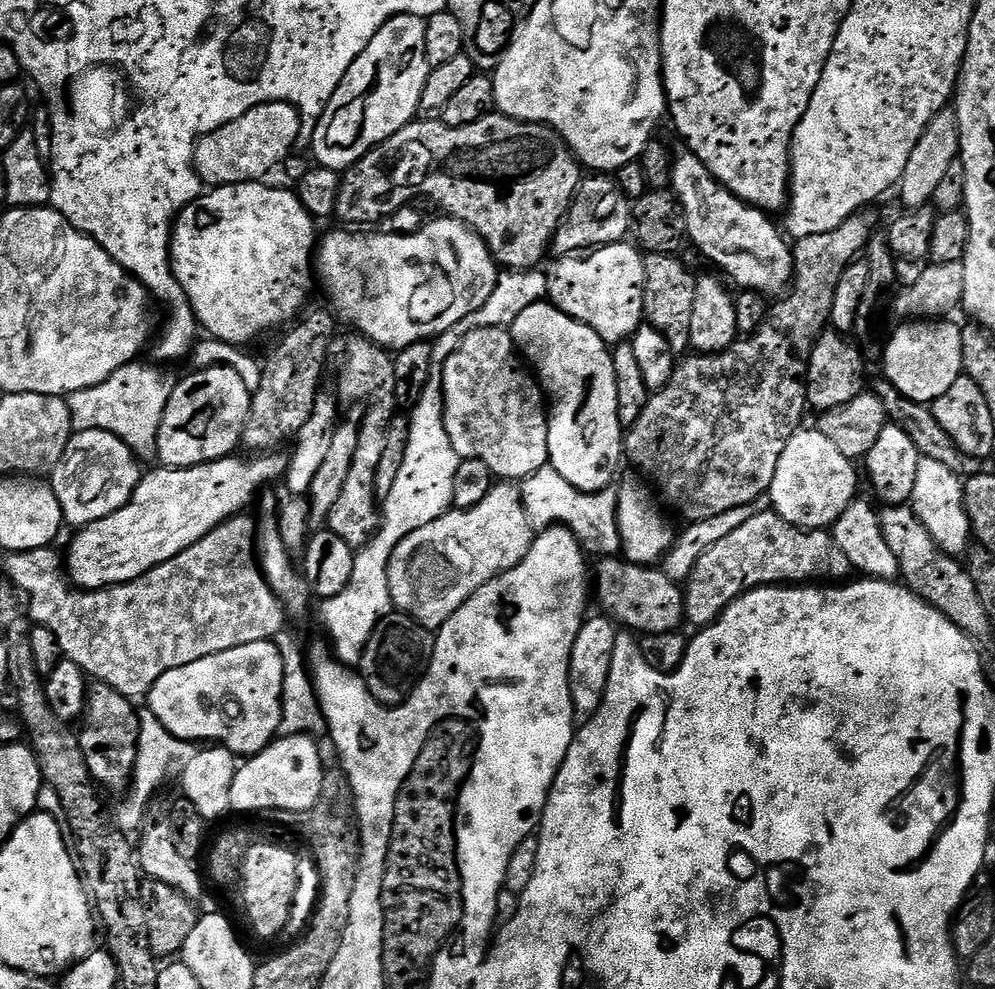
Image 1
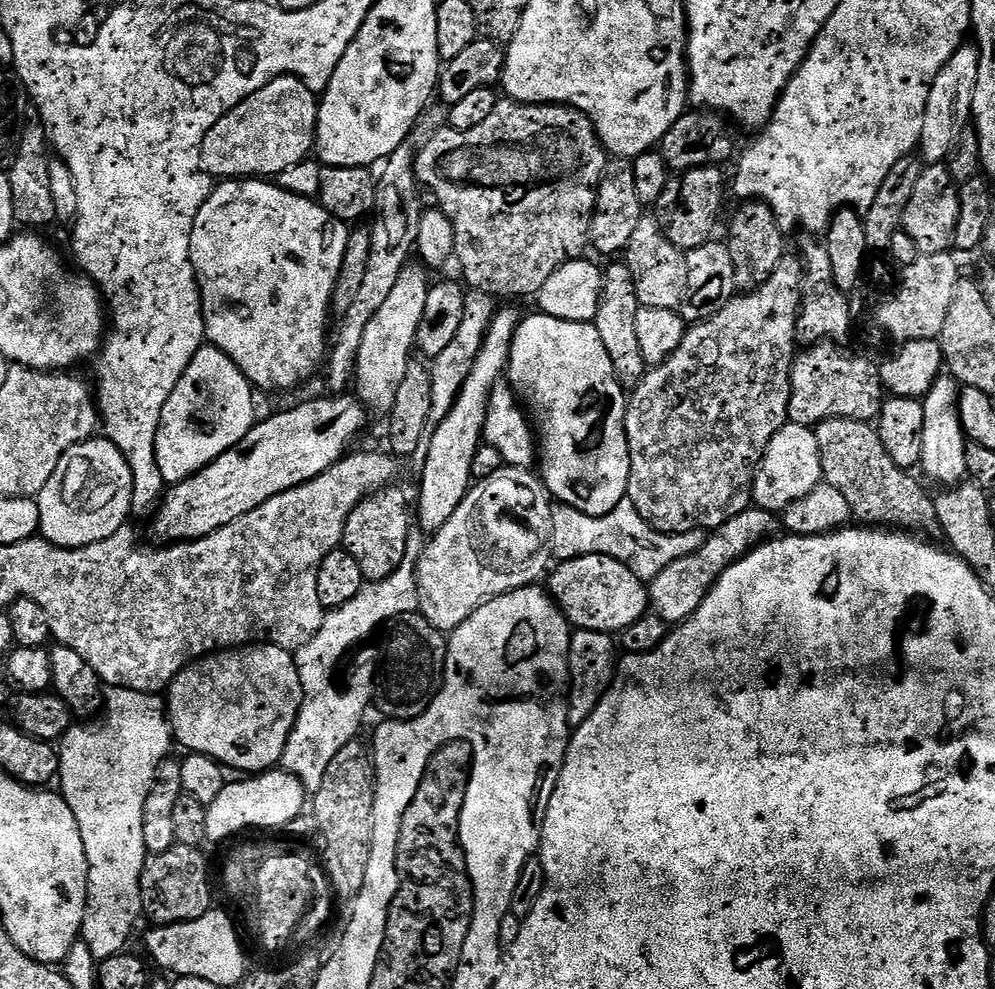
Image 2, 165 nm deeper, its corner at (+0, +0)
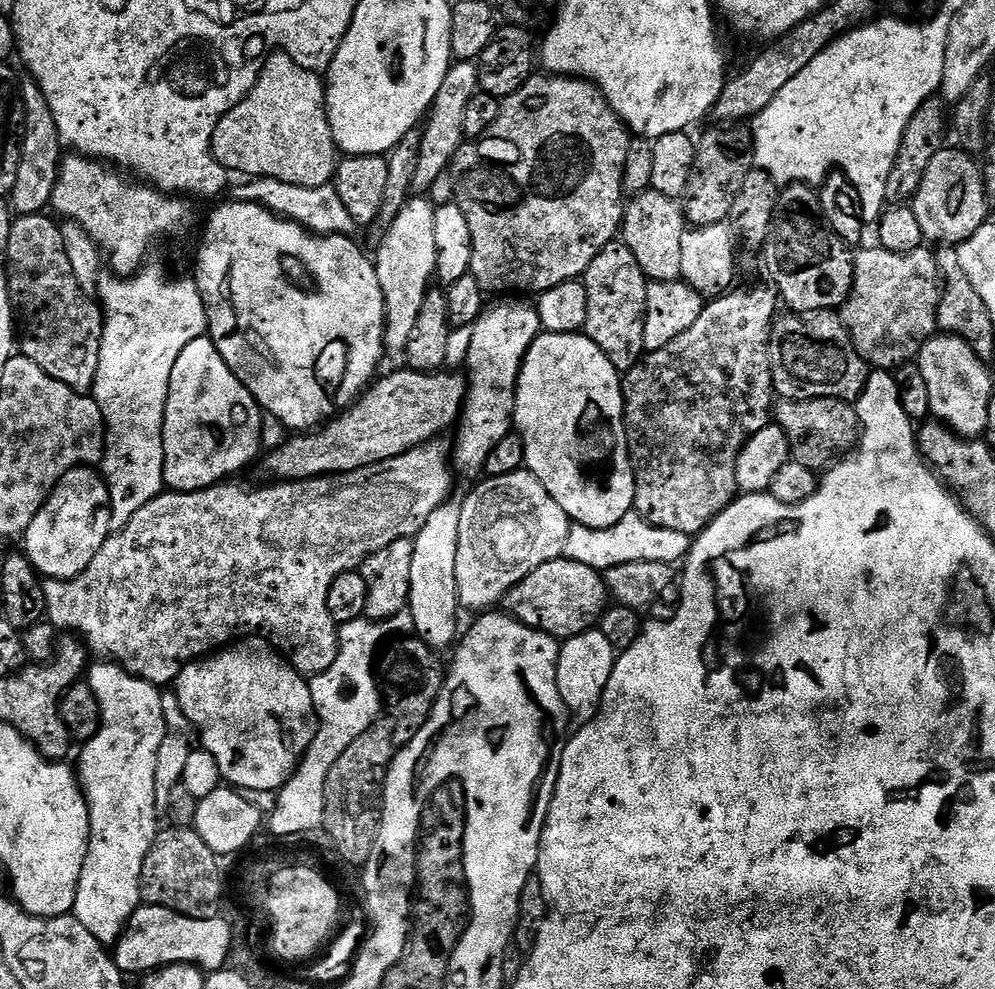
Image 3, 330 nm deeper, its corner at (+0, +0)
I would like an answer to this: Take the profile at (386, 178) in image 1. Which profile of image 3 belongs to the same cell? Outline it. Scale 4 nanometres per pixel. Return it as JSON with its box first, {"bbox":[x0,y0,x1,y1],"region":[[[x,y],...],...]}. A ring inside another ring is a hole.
{"bbox":[450,74,630,294],"region":[[[533,74],[529,80],[521,86],[518,91],[509,96],[503,97],[500,113],[498,118],[494,122],[494,126],[490,126],[490,130],[486,130],[486,134],[480,137],[479,140],[469,140],[461,144],[460,148],[454,154],[452,163],[450,165],[450,176],[456,179],[456,196],[454,196],[455,203],[460,205],[460,208],[466,216],[467,225],[470,228],[470,242],[472,243],[472,262],[470,275],[472,275],[477,282],[484,288],[485,293],[492,294],[492,292],[500,292],[496,294],[528,294],[524,292],[533,292],[533,294],[539,294],[542,292],[548,292],[554,286],[564,284],[567,280],[580,280],[583,277],[584,271],[590,266],[590,262],[594,262],[594,258],[598,258],[598,254],[608,244],[613,243],[621,235],[622,225],[624,222],[624,210],[626,207],[626,193],[624,191],[624,167],[626,166],[626,154],[628,153],[628,146],[630,143],[630,133],[624,123],[621,120],[618,113],[610,106],[610,102],[604,97],[604,93],[592,83],[591,80],[581,80],[579,78],[573,78],[571,76],[557,76],[555,74],[548,75]]]}

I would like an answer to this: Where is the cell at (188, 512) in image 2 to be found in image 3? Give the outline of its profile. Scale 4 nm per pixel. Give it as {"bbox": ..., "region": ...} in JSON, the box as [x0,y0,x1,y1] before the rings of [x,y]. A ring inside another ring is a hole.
{"bbox":[264,370,465,482],"region":[[[456,370],[403,371],[381,375],[350,407],[333,416],[327,424],[307,434],[293,435],[279,448],[269,451],[264,464],[276,475],[273,477],[287,482],[353,472],[398,458],[406,450],[437,439],[443,428],[451,429],[459,421],[464,406],[465,377]]]}

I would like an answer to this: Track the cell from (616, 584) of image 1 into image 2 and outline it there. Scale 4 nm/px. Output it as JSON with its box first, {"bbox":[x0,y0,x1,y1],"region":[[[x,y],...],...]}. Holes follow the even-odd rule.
{"bbox":[547,554,650,634],"region":[[[590,554],[557,563],[547,580],[547,591],[576,630],[623,634],[650,612],[648,584],[630,566],[609,556]]]}

